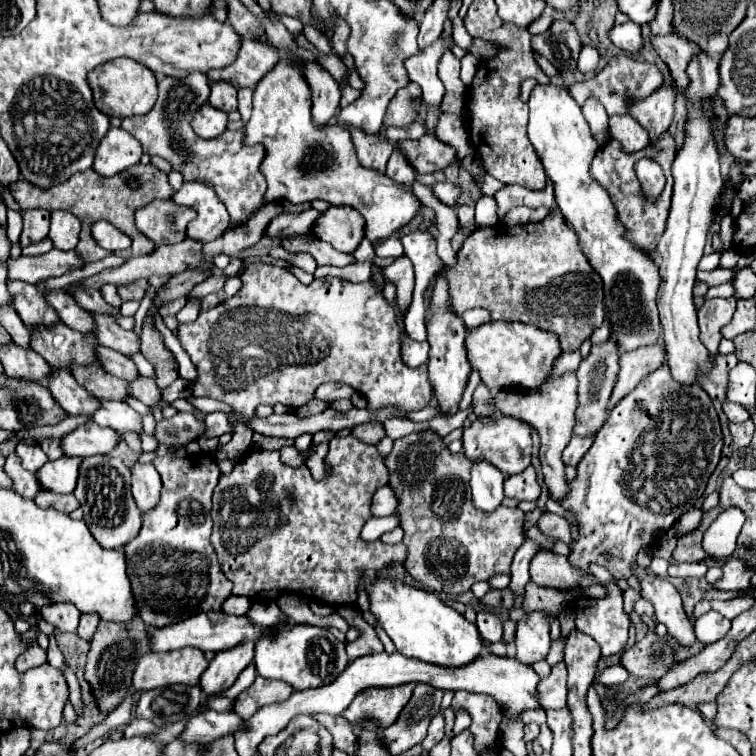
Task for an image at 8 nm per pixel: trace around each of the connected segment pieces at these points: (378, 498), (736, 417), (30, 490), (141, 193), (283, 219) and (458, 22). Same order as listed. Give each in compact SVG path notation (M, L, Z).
M384 485L380 487L374 497L372 497L372 517L386 517L386 515L392 515L392 511L396 509L396 495L390 491L392 487L390 485Z
M724 401L724 403L722 403L722 409L724 409L724 413L726 413L726 417L728 417L730 423L742 423L742 421L750 419L748 411L746 411L742 405L736 405L736 403L730 403L730 401Z
M10 453L8 459L6 459L6 473L10 475L12 483L14 483L14 489L26 497L26 499L34 499L36 493L40 491L40 483L36 481L36 475L26 471L22 465L20 465L20 457L16 453Z
M132 165L130 169L114 175L114 177L100 177L94 169L86 169L84 173L74 173L68 181L60 183L60 185L52 185L52 189L36 189L36 185L28 185L28 181L18 179L16 183L8 185L10 195L16 199L16 203L22 209L46 209L46 211L70 211L74 213L80 223L82 223L82 231L80 231L80 241L76 245L76 251L80 253L80 257L84 257L84 263L94 263L100 261L108 255L106 249L100 249L96 245L96 241L90 235L90 225L104 219L110 221L114 227L118 227L122 233L126 233L132 239L132 245L118 253L120 257L138 257L138 255L148 255L152 253L152 249L156 249L156 245L144 237L136 225L134 225L134 211L138 207L144 207L156 199L170 199L172 197L172 187L168 183L168 175L162 173L160 169L152 167L152 165Z
M308 209L302 213L282 213L272 221L272 225L266 227L264 235L270 239L276 239L276 237L282 239L282 237L290 237L294 233L308 233L318 215L320 215L320 211L314 211L314 209Z
M456 17L456 19L452 21L452 35L454 35L454 41L456 41L458 47L470 51L470 47L472 47L472 37L470 37L470 33L466 31L464 21L462 21L460 17Z

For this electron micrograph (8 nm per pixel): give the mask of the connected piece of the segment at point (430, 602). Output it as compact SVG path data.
M378 577L372 585L368 585L368 597L370 611L388 633L396 649L406 657L444 667L460 667L474 661L482 653L482 641L476 625L442 603L432 591L410 587L398 579Z

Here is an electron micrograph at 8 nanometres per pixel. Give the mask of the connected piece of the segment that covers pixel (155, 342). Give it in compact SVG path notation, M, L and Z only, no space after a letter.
M146 315L144 327L142 327L142 339L140 339L140 349L142 355L152 363L156 371L156 385L166 389L174 379L178 379L178 365L172 357L172 353L164 347L160 331L154 327L154 317Z

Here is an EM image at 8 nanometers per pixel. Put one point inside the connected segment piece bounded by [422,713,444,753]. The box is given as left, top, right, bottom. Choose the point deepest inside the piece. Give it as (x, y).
(436, 730)

